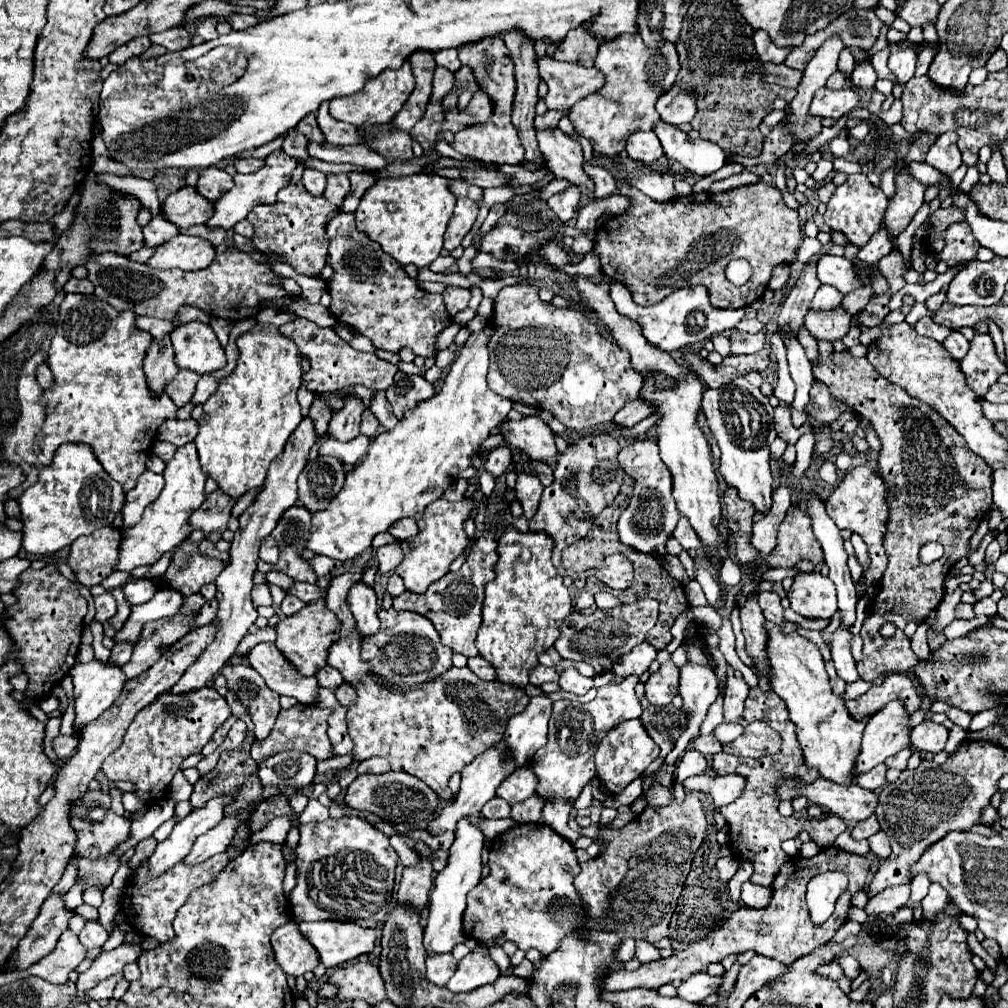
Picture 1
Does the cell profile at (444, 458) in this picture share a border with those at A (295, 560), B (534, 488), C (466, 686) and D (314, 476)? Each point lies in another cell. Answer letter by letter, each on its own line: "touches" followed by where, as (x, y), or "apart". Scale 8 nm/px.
A: touches (310, 533)
B: apart
C: touches (361, 553)
D: touches (335, 497)

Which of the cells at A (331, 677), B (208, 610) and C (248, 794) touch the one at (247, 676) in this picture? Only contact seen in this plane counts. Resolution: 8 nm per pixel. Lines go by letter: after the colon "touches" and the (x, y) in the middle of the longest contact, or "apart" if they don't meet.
A: apart
B: apart
C: touches (253, 730)

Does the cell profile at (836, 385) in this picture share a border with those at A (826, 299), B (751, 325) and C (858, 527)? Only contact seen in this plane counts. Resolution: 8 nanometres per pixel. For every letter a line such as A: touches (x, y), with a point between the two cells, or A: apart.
A: apart
B: apart
C: touches (884, 532)

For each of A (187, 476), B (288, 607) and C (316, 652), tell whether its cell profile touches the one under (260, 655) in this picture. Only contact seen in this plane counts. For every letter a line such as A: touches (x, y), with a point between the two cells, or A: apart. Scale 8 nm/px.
A: apart
B: apart
C: touches (291, 662)

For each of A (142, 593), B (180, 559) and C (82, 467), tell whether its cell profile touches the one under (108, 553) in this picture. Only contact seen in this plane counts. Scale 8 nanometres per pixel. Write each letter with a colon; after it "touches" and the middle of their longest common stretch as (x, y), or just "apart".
A: apart
B: apart
C: touches (91, 533)

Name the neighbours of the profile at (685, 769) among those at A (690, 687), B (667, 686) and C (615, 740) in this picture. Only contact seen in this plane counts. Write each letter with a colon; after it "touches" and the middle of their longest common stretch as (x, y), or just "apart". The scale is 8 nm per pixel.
A: touches (681, 757)
B: apart
C: apart

